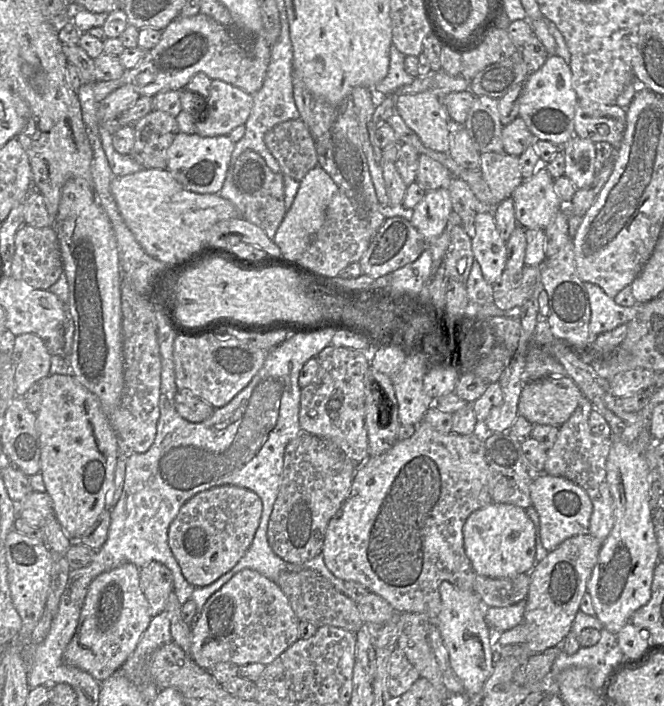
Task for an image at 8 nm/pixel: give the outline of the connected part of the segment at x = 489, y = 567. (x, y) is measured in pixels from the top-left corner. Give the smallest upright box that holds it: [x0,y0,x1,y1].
[462,502,537,578]

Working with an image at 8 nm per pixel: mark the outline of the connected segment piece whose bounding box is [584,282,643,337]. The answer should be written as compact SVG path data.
M589 282L584 285L590 302L589 332L592 337L597 337L599 334L613 330L622 324L627 324L638 314L643 305L620 306L599 286Z

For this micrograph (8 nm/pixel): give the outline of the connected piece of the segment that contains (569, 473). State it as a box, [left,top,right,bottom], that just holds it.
[543,396,614,541]

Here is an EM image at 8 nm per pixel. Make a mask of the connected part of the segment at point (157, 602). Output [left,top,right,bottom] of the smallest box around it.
[139,562,173,616]

